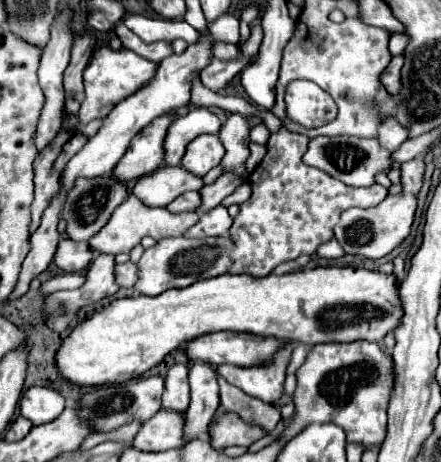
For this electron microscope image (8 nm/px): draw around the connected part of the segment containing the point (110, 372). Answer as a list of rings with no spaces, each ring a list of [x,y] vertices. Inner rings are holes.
[[[313,268],[313,270],[301,270],[301,272],[289,272],[283,276],[263,276],[263,278],[255,278],[249,274],[223,274],[223,276],[215,276],[209,278],[207,282],[195,282],[191,286],[187,286],[185,290],[167,290],[159,296],[129,296],[129,298],[119,298],[113,300],[109,304],[109,308],[103,308],[101,312],[95,312],[91,318],[83,320],[77,324],[77,328],[63,338],[61,348],[55,354],[55,364],[59,370],[59,376],[65,378],[67,382],[75,384],[75,386],[103,386],[103,384],[123,384],[127,380],[133,380],[141,374],[145,374],[147,370],[151,370],[153,366],[157,366],[169,352],[177,350],[179,346],[183,346],[183,342],[197,338],[201,334],[209,334],[209,332],[219,332],[219,330],[231,330],[231,332],[251,332],[251,334],[259,334],[259,336],[275,336],[279,340],[293,340],[293,342],[303,342],[309,346],[321,344],[321,342],[353,342],[353,340],[383,340],[383,336],[387,332],[393,332],[399,324],[403,316],[403,308],[397,296],[397,286],[395,286],[395,278],[389,274],[381,274],[381,272],[371,272],[371,270],[357,270],[357,268]]]

